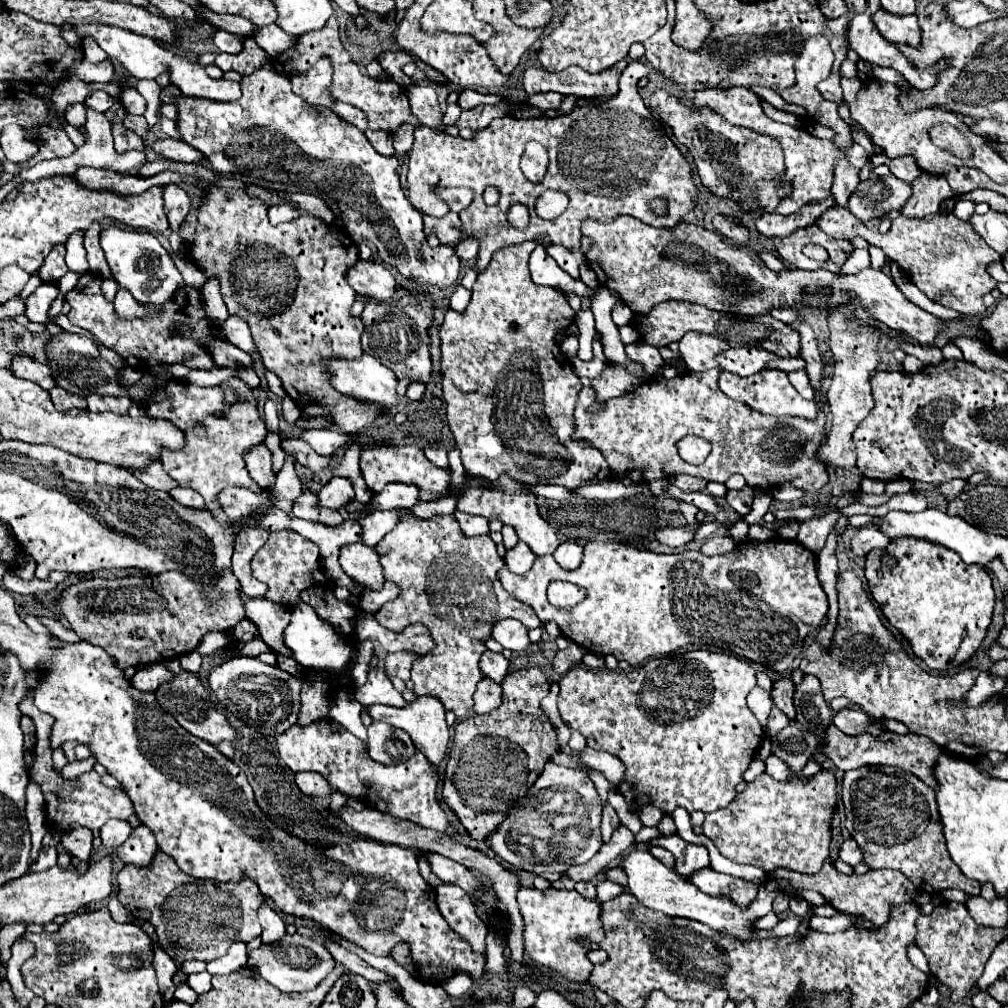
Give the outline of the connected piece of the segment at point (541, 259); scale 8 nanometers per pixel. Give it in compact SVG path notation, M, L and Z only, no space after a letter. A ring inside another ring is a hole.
M537 245L533 249L531 259L529 259L529 271L531 271L533 283L537 283L537 285L548 285L563 293L577 293L577 295L587 295L587 297L591 297L595 293L587 285L583 285L581 279L573 279L571 275L567 275L555 263L555 259L551 259L545 253L543 245Z

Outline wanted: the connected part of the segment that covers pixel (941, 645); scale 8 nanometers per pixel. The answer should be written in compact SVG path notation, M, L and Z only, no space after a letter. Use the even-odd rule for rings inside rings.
M893 539L885 549L873 549L867 555L865 577L873 599L879 603L891 627L901 631L913 653L923 659L929 669L949 671L969 661L979 649L995 607L991 577L981 565L967 565L957 553L925 539Z

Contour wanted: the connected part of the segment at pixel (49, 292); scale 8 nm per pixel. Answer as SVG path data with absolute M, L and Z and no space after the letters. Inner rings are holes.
M41 283L41 287L37 287L27 299L25 299L25 311L23 315L33 321L33 323L43 323L47 327L49 333L63 333L62 328L53 324L47 317L47 311L53 303L53 299L59 295L57 285L55 283Z

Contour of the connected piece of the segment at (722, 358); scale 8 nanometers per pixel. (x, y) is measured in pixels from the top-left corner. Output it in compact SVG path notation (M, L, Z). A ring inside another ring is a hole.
M737 347L717 355L717 363L723 371L731 371L739 377L749 377L753 373L759 373L773 357L775 355L769 355L769 351L761 351L757 347Z

